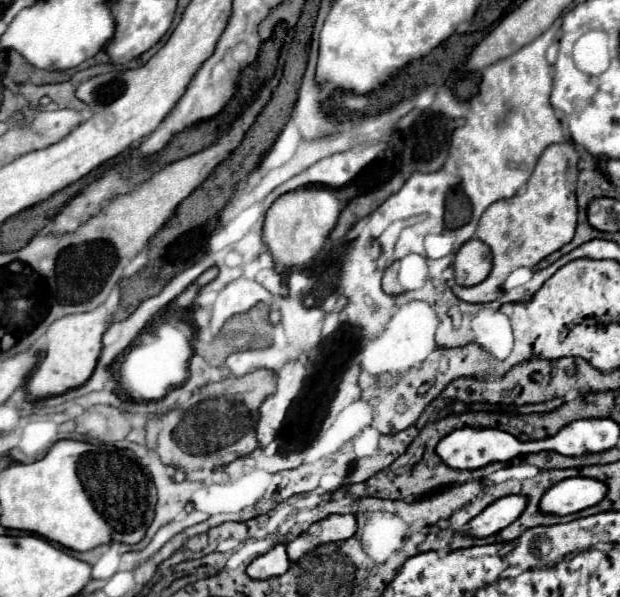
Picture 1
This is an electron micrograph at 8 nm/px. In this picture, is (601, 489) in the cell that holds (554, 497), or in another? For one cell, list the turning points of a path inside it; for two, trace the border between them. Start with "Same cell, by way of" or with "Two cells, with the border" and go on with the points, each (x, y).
Same cell, by way of (577, 492)

